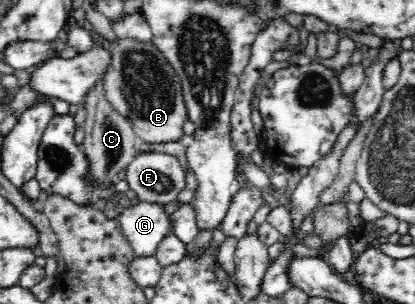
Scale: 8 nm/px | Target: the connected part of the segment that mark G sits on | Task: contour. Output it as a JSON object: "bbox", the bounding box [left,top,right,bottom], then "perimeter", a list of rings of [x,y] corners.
{"bbox":[115,202,172,259],"perimeter":[[[133,202],[127,208],[121,208],[115,216],[118,231],[127,241],[128,247],[132,250],[133,259],[154,256],[158,242],[169,234],[172,234],[167,223],[168,217],[162,212],[163,205],[149,204],[148,202]]]}

